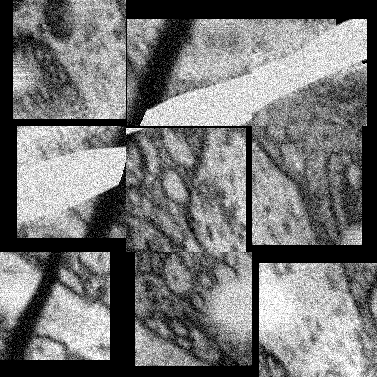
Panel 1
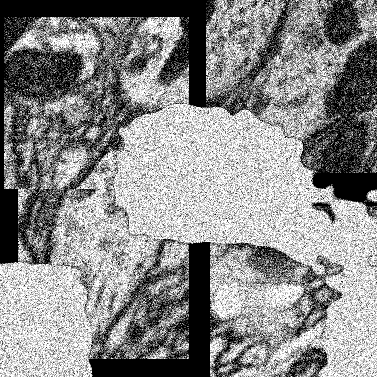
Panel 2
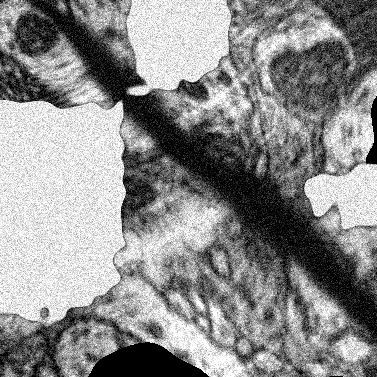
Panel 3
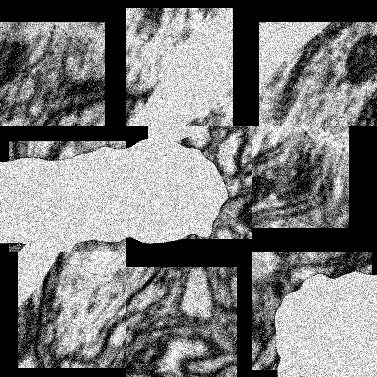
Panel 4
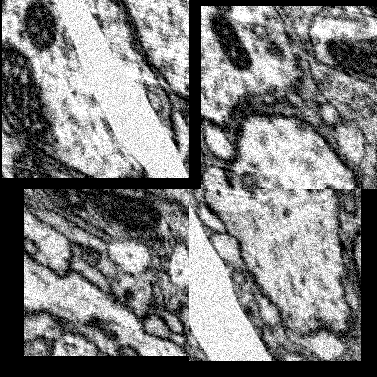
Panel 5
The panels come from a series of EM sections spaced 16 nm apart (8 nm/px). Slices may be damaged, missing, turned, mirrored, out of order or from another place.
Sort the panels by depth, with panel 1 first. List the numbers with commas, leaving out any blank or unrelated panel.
1, 3, 5, 2, 4

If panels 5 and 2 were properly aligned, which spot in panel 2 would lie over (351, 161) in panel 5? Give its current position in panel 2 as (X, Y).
(65, 188)

